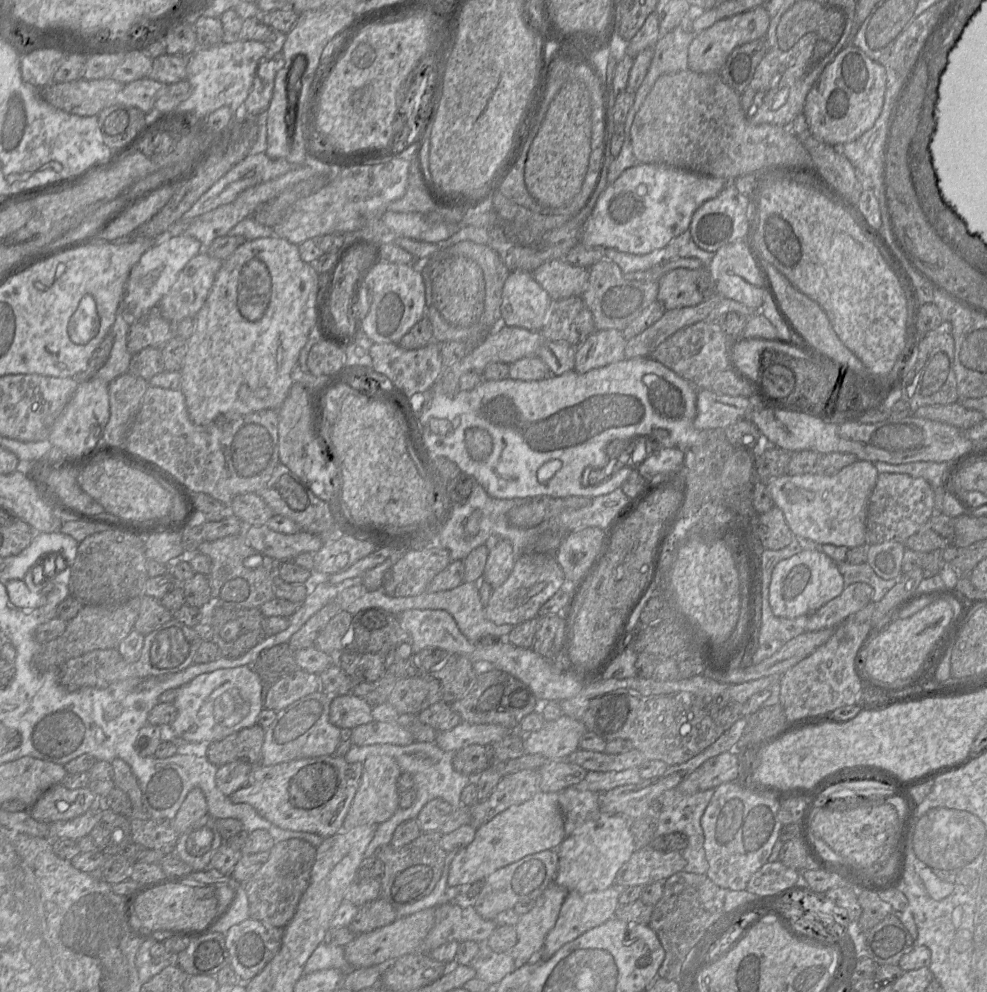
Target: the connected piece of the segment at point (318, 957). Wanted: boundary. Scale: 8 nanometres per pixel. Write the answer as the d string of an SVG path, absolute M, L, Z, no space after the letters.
M321 943L306 962L304 974L310 974L324 969L335 969L343 975L349 975L356 968L353 967L344 955L344 947Z

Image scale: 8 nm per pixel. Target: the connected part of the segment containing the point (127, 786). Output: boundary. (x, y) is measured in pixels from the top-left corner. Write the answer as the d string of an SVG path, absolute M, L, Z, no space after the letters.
M115 758L111 762L114 770L113 781L117 788L124 791L132 804L132 815L130 818L148 819L150 816L143 804L142 792L131 767L122 759Z

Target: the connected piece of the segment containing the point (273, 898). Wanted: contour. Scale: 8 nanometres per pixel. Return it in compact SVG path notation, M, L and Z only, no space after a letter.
M292 838L275 842L266 863L243 887L249 901L250 918L268 926L284 928L293 918L298 903L310 883L316 848L309 842Z

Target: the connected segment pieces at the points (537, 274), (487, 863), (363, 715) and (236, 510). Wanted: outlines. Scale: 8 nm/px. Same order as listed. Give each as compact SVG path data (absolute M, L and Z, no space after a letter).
M552 259L533 271L533 277L552 300L581 296L589 279L589 268L575 266L565 259Z
M540 791L530 800L510 806L476 829L473 841L459 850L451 861L448 885L468 887L528 855L558 849L565 837L564 817L559 806L558 793Z
M352 693L334 696L330 702L329 720L340 729L352 729L373 721L372 708Z
M256 493L237 495L229 512L241 520L245 526L262 526L275 515L265 501Z

